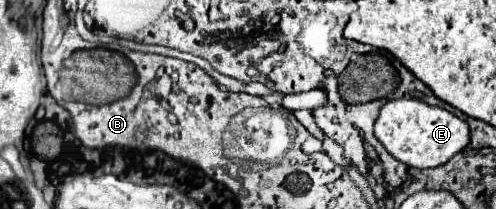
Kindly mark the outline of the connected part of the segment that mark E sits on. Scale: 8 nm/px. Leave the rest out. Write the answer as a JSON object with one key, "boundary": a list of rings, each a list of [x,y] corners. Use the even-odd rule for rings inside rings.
{"boundary":[[[400,98],[400,100],[388,100],[380,116],[374,124],[374,136],[384,144],[384,148],[400,162],[412,166],[412,168],[436,168],[442,166],[458,154],[466,144],[470,142],[470,128],[468,124],[458,118],[456,114],[430,106],[416,98]]]}

